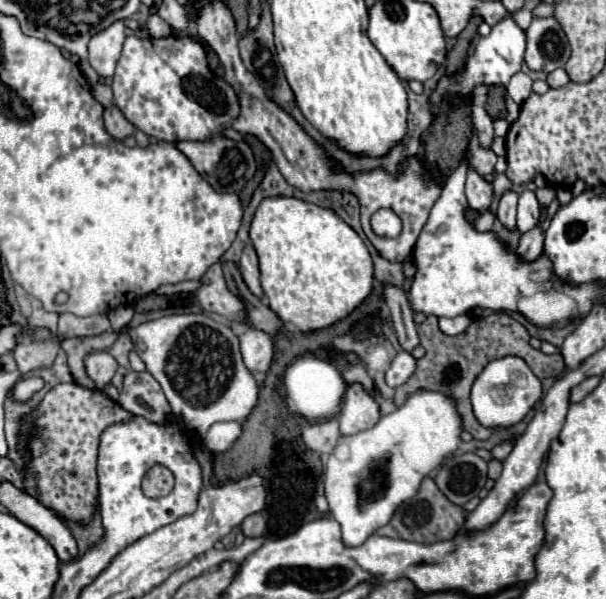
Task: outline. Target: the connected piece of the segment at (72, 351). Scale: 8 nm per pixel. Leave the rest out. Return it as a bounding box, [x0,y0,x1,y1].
[61,332,117,388]

